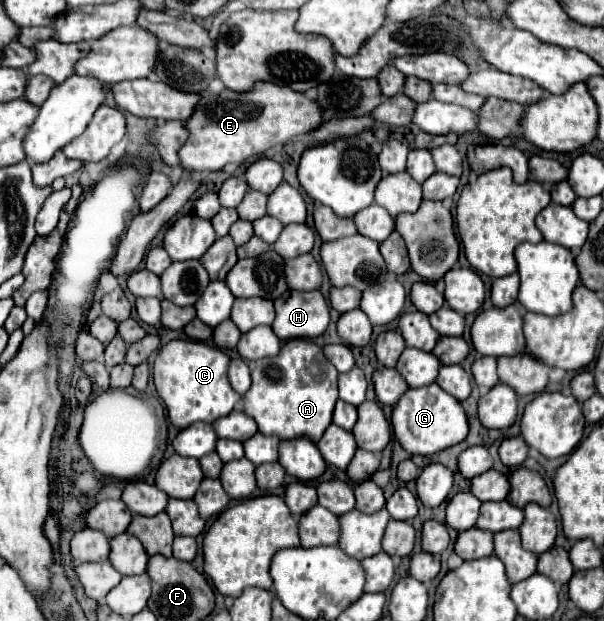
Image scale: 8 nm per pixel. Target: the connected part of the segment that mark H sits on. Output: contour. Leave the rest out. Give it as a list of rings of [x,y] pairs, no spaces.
[[[291,290],[283,300],[275,302],[277,318],[271,324],[279,340],[315,338],[329,326],[329,306],[319,290],[299,292]]]

